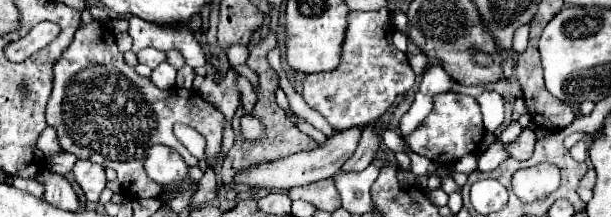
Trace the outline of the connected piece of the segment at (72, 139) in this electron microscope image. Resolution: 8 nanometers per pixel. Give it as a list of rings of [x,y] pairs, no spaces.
[[[90,23],[76,31],[72,45],[54,65],[54,89],[48,101],[46,121],[58,131],[62,151],[102,167],[112,167],[118,173],[122,193],[128,199],[156,199],[162,193],[162,185],[150,181],[144,171],[148,149],[162,143],[178,151],[188,167],[198,165],[198,159],[192,157],[172,133],[174,123],[184,123],[202,133],[210,143],[206,165],[214,169],[220,155],[224,115],[198,93],[192,95],[192,91],[178,87],[176,91],[162,91],[152,81],[136,75],[122,59],[114,35],[100,23]]]

